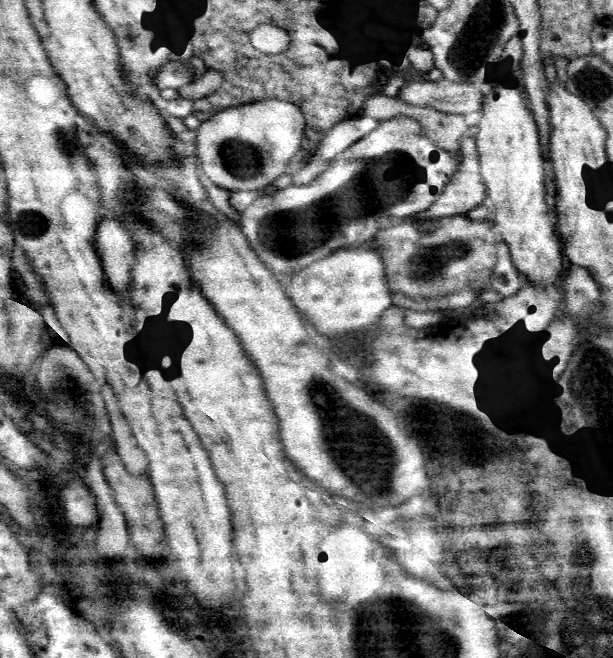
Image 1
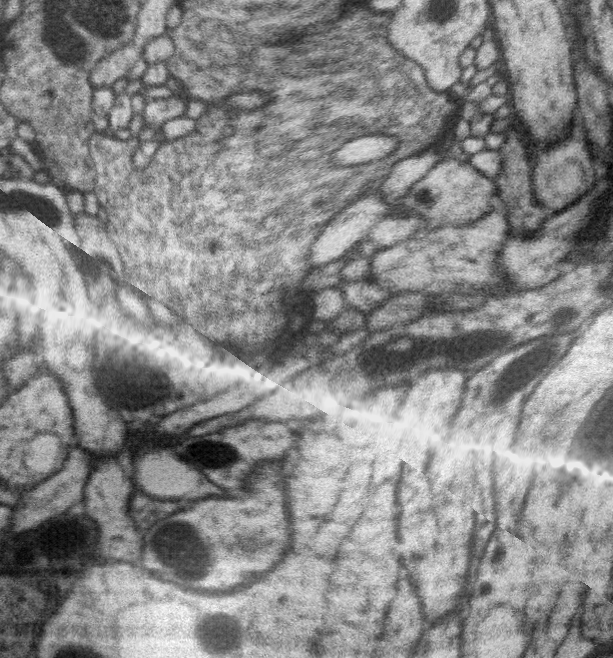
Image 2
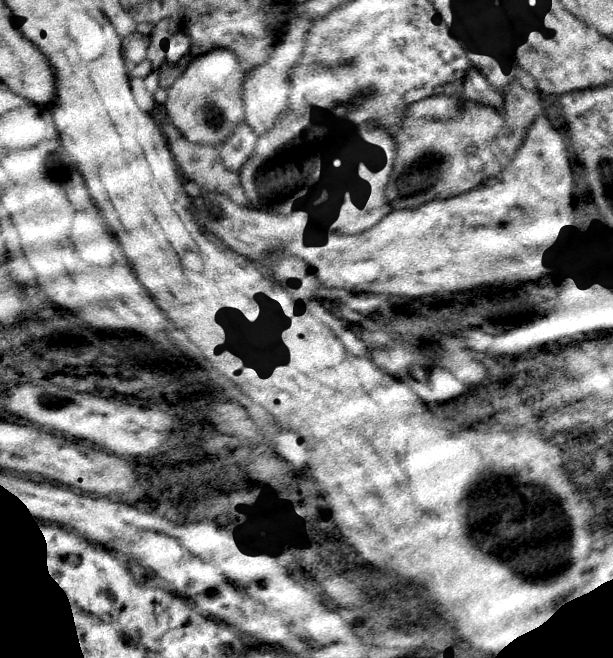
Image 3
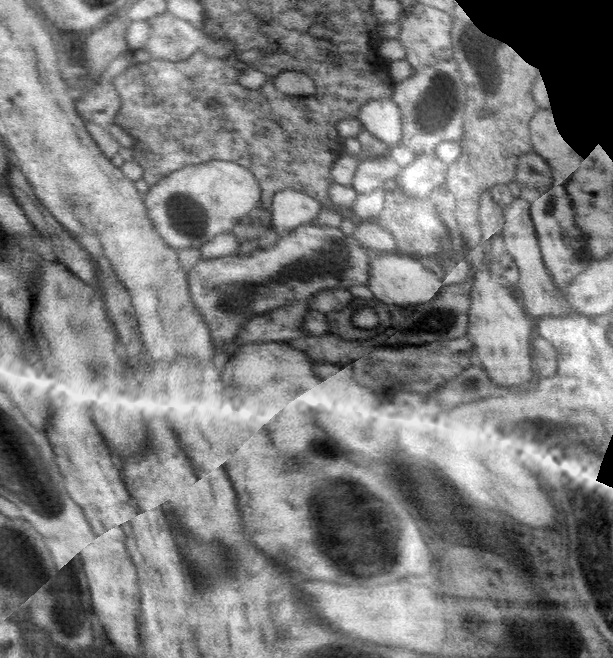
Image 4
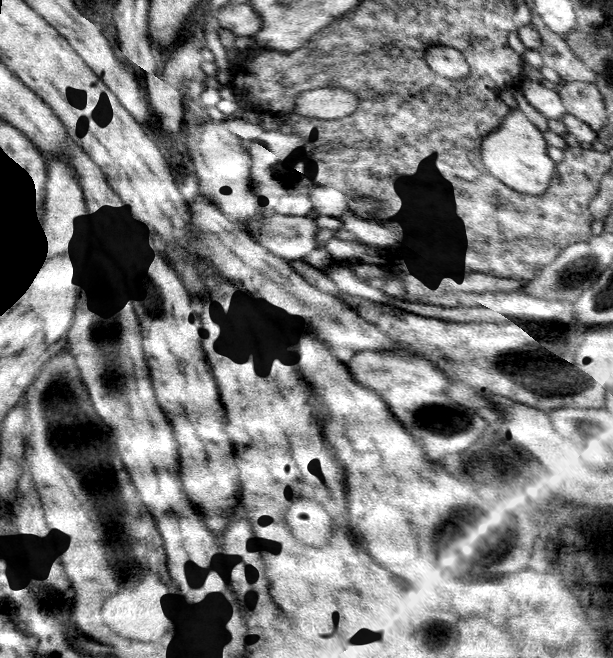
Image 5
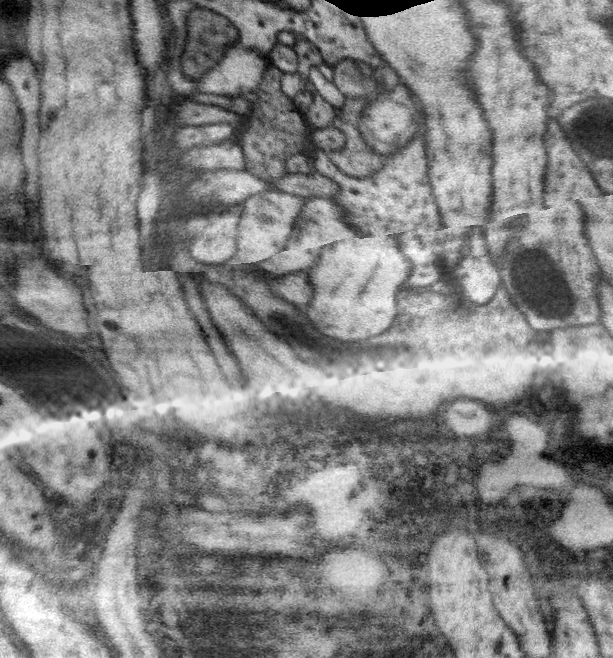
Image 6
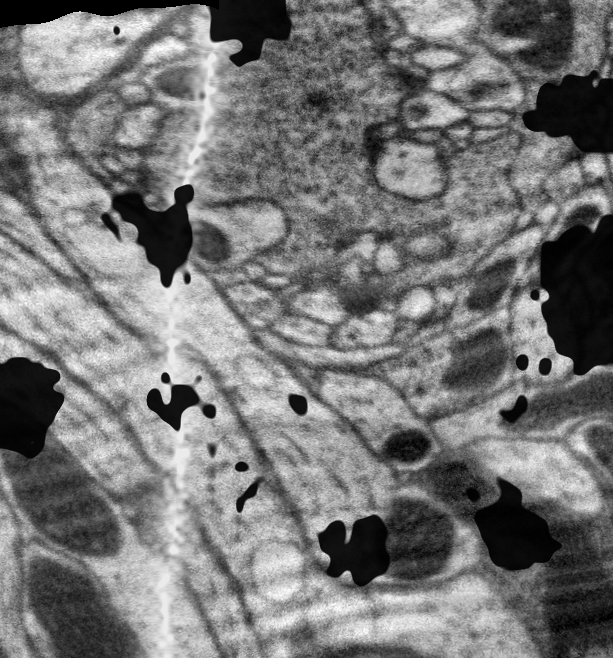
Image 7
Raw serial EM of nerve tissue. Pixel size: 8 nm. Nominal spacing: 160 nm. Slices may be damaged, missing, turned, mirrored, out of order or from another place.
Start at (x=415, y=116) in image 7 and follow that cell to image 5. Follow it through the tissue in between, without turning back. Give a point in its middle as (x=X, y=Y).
(x=539, y=97)

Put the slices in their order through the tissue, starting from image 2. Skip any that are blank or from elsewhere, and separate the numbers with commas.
2, 5, 7, 4, 1, 3, 6

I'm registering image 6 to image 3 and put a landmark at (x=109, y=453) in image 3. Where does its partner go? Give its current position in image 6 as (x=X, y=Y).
(x=22, y=452)

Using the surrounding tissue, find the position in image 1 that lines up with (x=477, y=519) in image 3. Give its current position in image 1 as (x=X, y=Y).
(x=365, y=649)

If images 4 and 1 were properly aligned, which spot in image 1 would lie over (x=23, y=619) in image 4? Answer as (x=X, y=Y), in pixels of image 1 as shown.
(x=58, y=593)

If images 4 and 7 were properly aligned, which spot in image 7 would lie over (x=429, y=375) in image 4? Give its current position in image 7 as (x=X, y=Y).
(x=473, y=373)

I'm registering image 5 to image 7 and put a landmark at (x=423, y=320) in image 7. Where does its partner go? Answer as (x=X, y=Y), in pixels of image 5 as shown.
(x=471, y=280)

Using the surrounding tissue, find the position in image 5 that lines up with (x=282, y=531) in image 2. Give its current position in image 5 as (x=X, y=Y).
(x=361, y=509)

